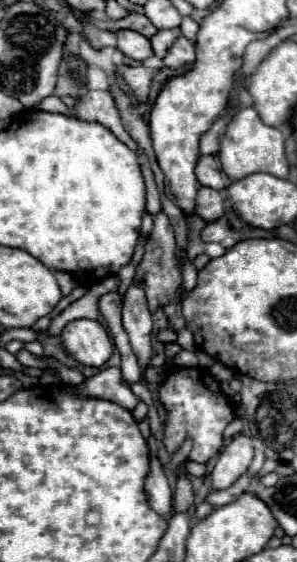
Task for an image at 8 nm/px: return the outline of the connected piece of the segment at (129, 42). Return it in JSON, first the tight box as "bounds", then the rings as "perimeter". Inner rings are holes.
{"bounds":[116,32,154,62],"perimeter":[[[116,32],[116,38],[118,38],[118,46],[116,48],[120,52],[124,52],[132,60],[144,62],[146,58],[154,56],[150,40],[146,36],[140,36],[138,32]]]}

